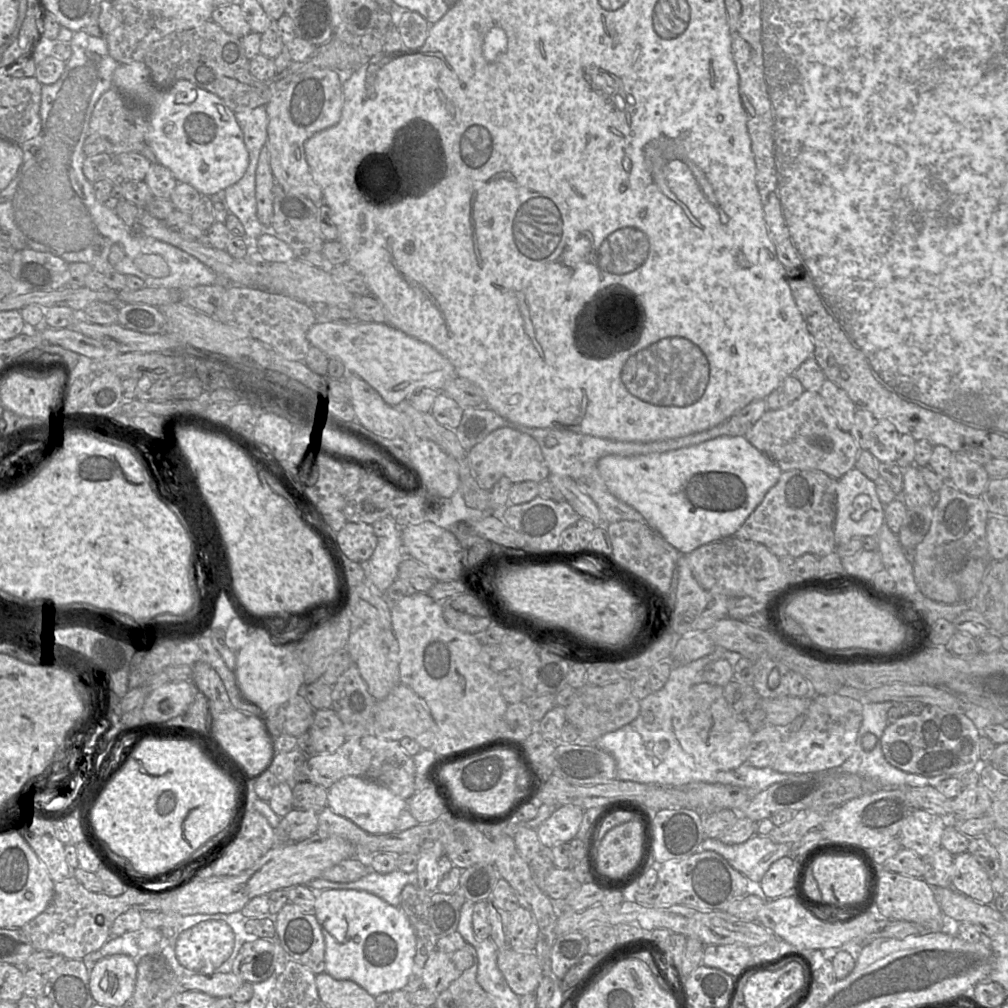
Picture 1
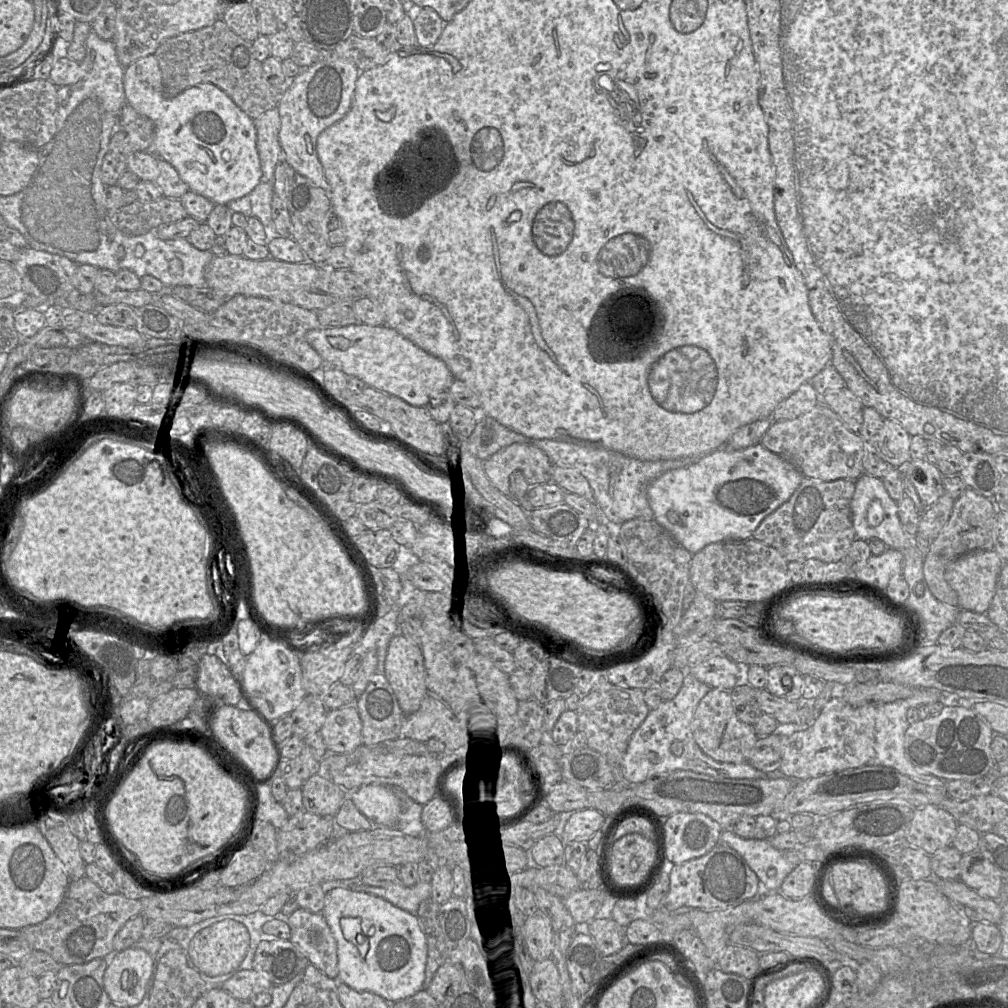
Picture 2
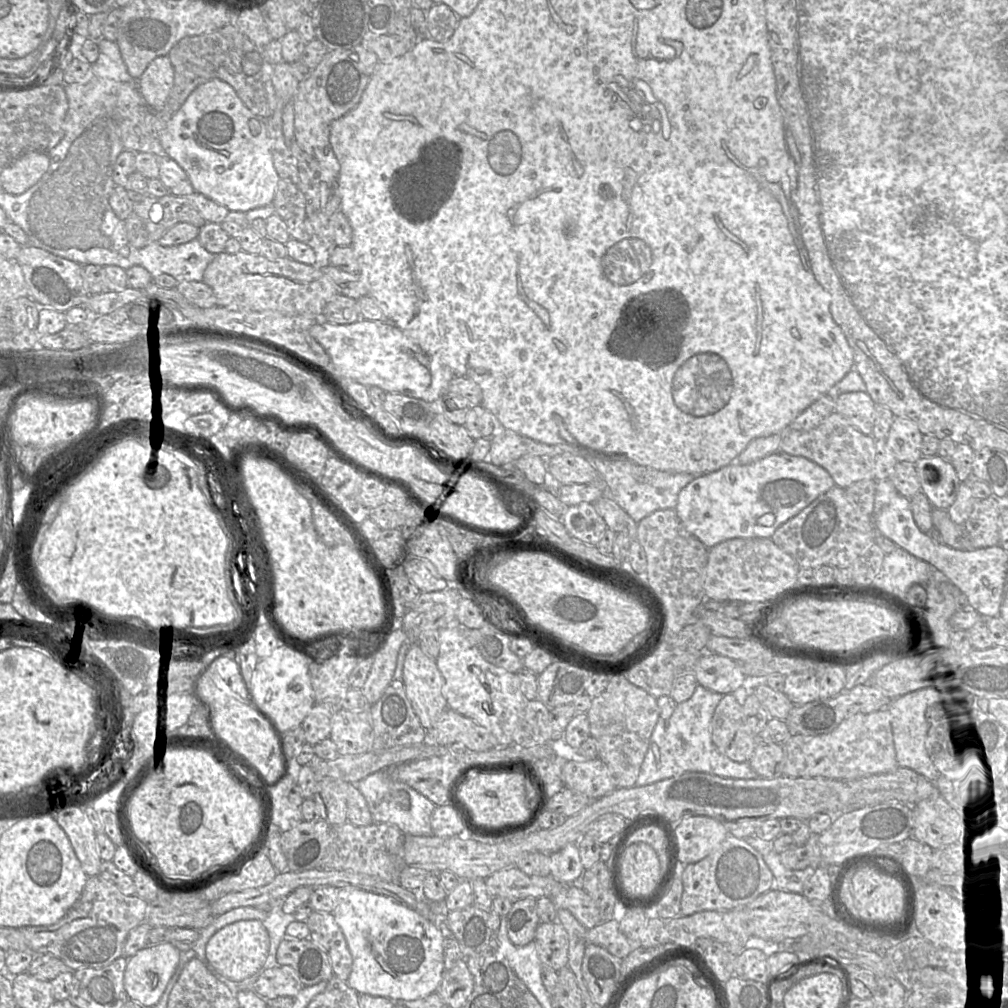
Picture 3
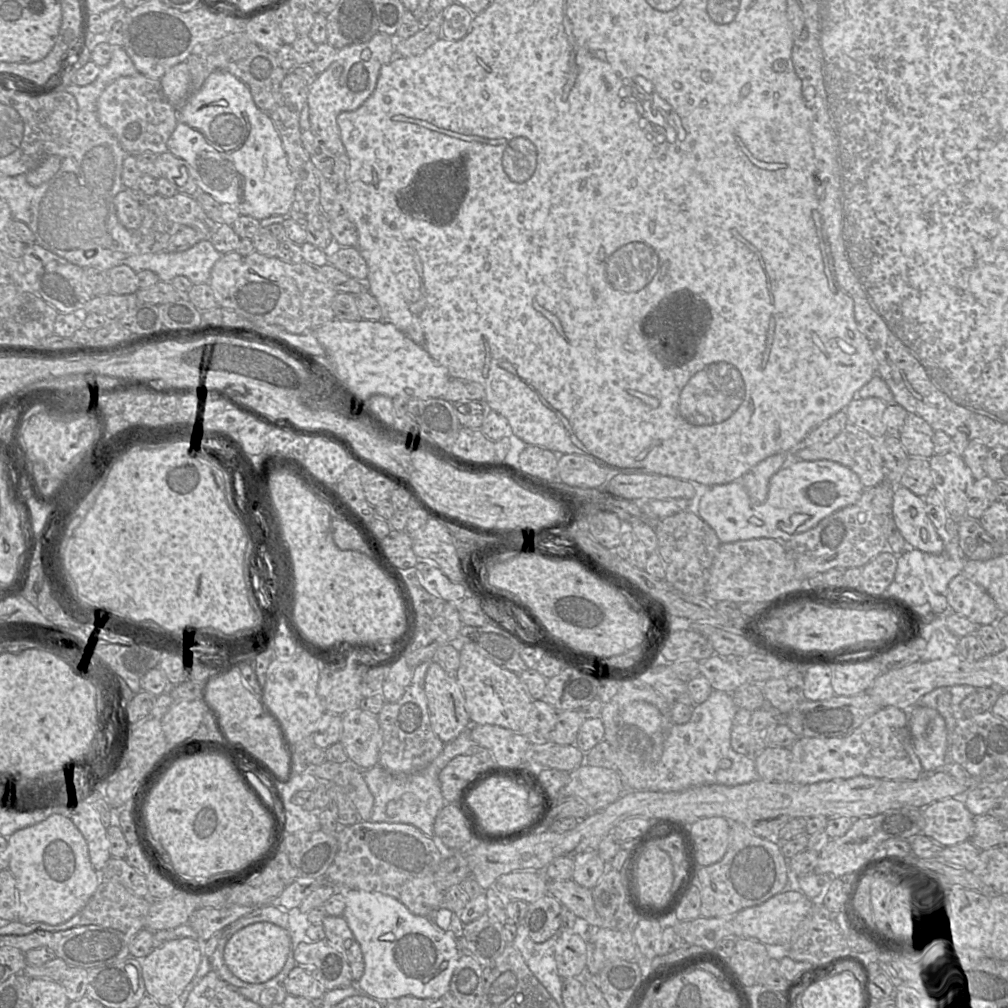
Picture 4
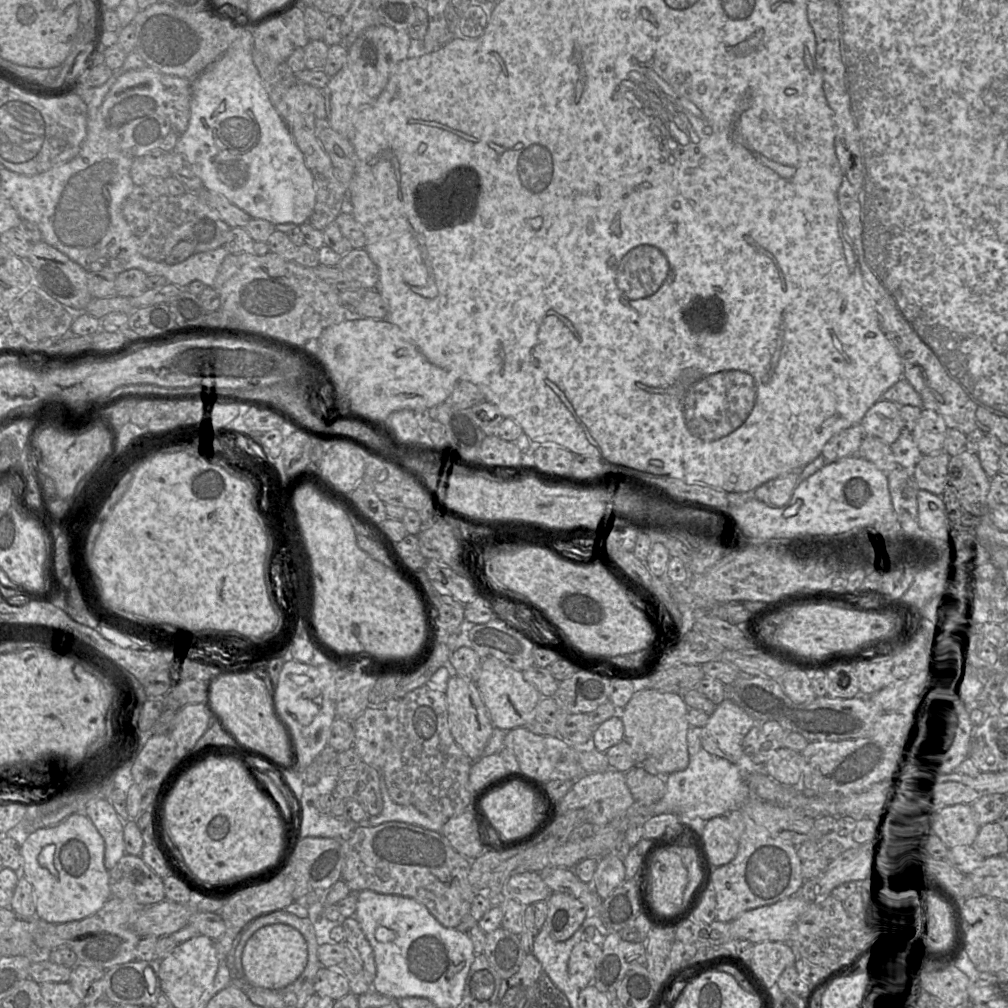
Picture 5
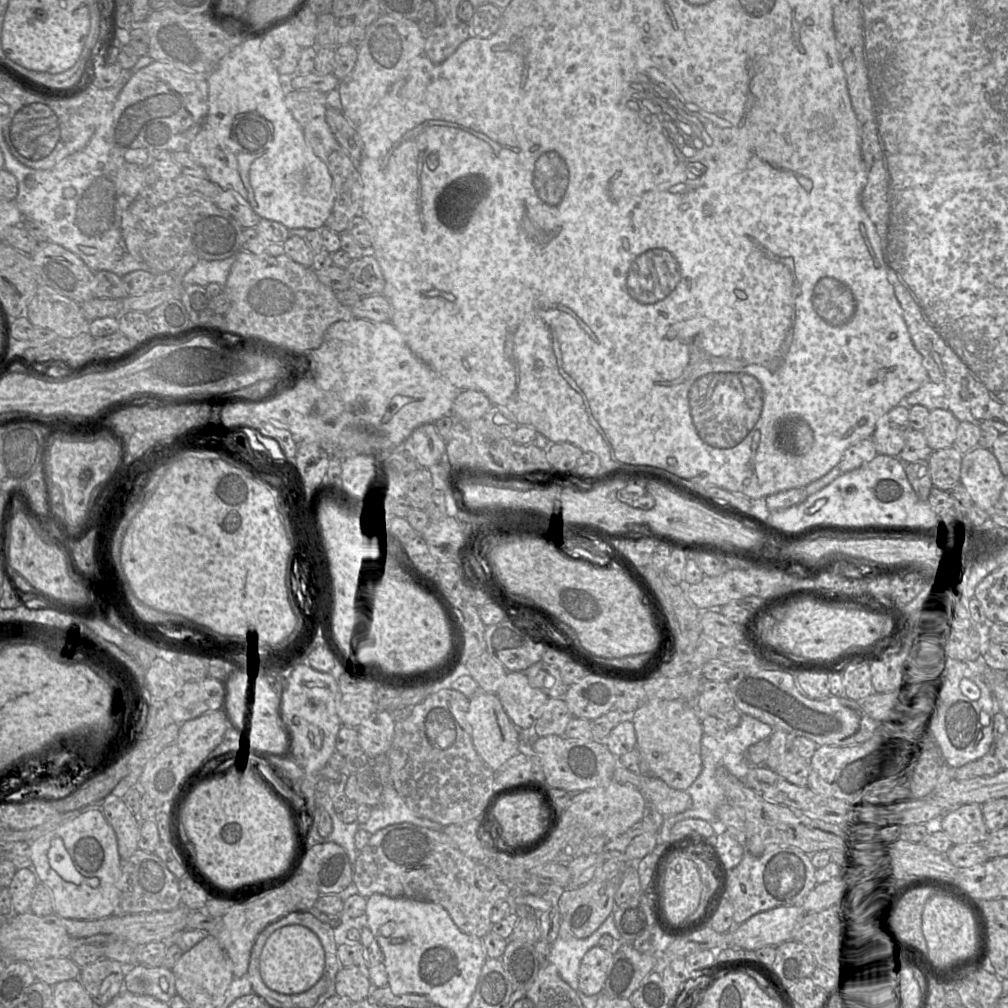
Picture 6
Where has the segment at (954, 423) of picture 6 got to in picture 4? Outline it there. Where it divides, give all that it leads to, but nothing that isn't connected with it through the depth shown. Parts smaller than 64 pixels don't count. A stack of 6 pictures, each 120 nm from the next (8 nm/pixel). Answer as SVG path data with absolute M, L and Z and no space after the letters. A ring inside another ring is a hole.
M908 413L898 437L910 457L930 459L934 455L934 432L925 419L917 414Z

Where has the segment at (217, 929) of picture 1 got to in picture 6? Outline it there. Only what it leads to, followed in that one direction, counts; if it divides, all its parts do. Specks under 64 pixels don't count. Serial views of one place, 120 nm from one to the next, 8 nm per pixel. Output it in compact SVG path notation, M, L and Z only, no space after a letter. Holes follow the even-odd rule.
M301 925L275 930L266 940L259 956L259 973L265 985L281 994L300 994L312 988L322 977L325 953L317 935Z

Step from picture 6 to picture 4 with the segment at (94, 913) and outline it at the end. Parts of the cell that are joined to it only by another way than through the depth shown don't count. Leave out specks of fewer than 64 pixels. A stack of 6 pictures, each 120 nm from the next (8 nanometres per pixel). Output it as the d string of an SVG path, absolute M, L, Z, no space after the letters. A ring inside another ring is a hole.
M53 814L46 820L20 829L8 838L9 867L18 893L18 917L23 924L45 923L59 925L76 915L89 901L101 882L101 874L93 868L88 846L82 833L72 820Z

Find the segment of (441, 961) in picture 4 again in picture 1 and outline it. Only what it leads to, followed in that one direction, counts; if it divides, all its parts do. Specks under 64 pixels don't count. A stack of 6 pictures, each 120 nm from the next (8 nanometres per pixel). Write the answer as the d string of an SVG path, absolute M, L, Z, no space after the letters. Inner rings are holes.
M323 890L318 893L313 909L325 941L325 972L334 979L356 983L370 995L403 990L412 974L417 937L406 914L378 896L357 890Z

